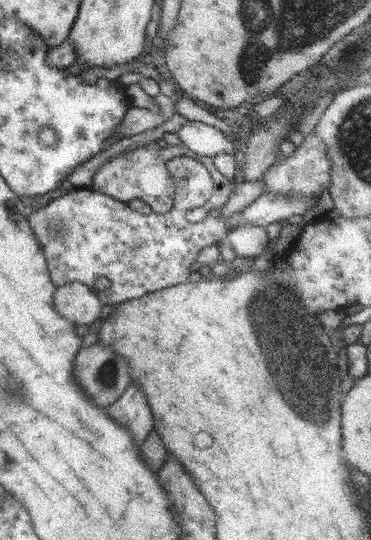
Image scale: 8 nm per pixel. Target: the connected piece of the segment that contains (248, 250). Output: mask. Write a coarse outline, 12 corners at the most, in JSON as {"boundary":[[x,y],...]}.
{"boundary":[[241,224],[227,239],[239,257],[256,259],[269,245],[267,231]]}

